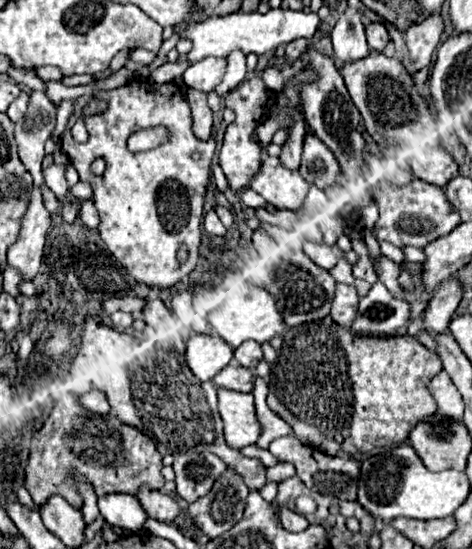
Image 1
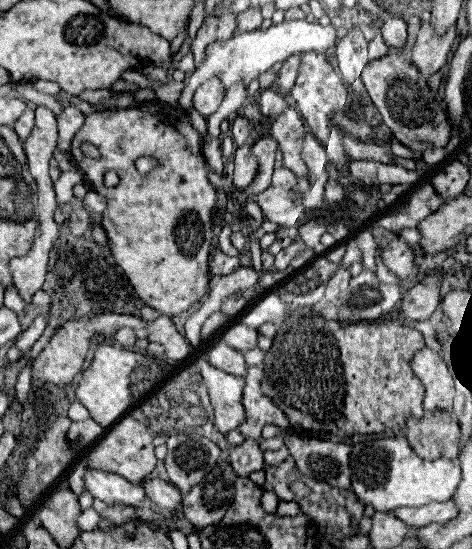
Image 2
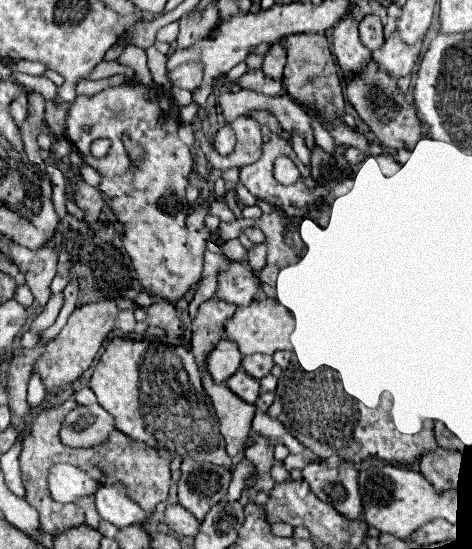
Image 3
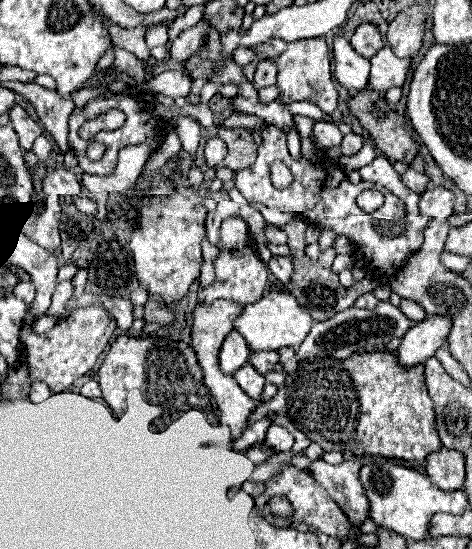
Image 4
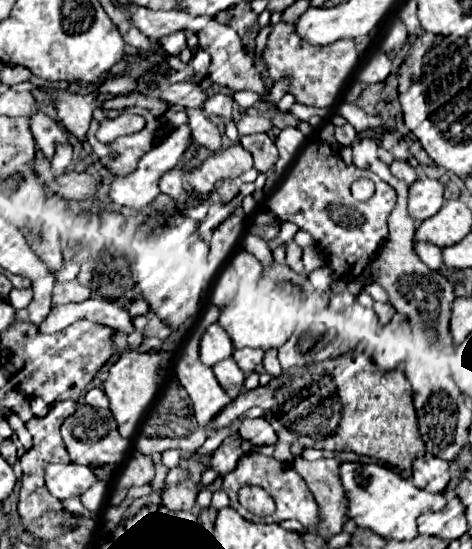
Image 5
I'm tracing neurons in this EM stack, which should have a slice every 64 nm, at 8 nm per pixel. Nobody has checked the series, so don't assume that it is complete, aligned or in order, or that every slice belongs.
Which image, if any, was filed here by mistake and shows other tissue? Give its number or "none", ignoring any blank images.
none

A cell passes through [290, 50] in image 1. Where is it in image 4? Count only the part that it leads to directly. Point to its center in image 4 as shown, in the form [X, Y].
[266, 75]

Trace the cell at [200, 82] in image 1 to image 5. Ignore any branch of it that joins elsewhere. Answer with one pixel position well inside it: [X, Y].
[187, 94]

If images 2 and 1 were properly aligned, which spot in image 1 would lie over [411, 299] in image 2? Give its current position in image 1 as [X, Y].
[424, 320]

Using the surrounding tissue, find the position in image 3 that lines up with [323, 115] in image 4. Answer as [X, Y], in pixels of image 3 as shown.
[328, 109]

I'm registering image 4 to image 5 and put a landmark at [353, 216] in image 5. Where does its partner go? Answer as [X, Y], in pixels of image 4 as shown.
[387, 224]

